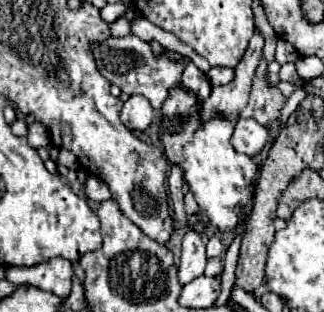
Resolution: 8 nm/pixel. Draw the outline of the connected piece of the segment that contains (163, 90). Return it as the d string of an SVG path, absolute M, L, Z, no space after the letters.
M128 34L124 38L108 38L102 44L94 46L94 58L98 64L100 74L108 78L112 84L120 86L126 94L142 94L150 100L154 110L160 110L164 100L168 98L168 90L172 90L176 84L180 84L182 72L186 68L180 60L170 60L168 50L164 50L160 56L154 56L150 42L140 40L134 34Z

